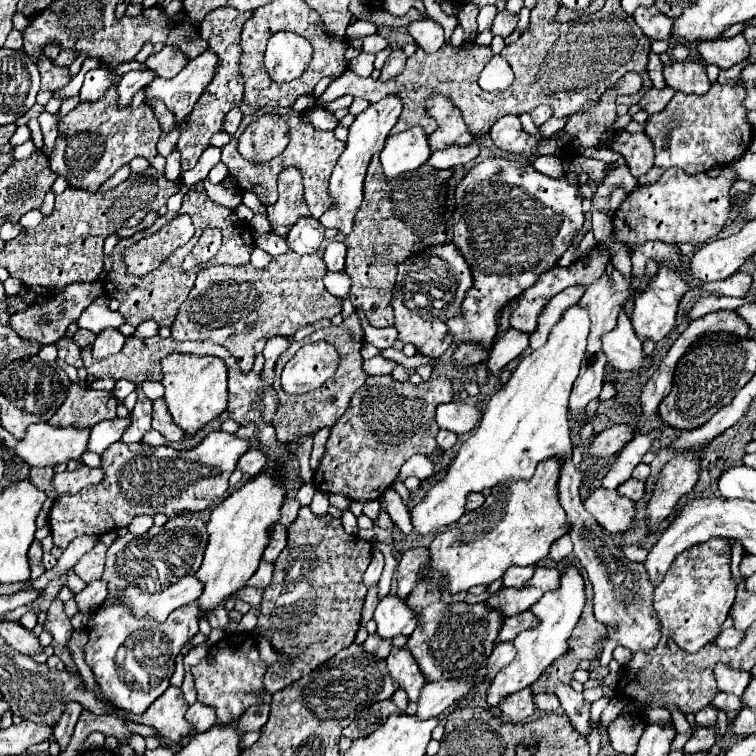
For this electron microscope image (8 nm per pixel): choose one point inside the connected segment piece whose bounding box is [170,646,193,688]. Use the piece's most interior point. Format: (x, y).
(176, 680)

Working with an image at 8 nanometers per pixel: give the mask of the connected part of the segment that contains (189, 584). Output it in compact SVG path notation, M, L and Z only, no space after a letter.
M177 516L161 528L153 526L143 536L133 536L129 532L125 536L119 536L107 550L107 564L101 580L107 582L109 594L103 604L111 604L111 600L119 596L119 600L123 600L127 608L131 608L131 616L153 616L155 622L167 620L167 616L173 610L191 604L199 598L203 584L195 578L195 574L203 560L205 546L207 546L207 530L205 530L205 522L199 516Z

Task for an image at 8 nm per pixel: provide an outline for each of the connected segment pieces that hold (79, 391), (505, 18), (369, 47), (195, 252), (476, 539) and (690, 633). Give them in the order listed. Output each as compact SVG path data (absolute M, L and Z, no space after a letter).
M71 384L65 402L49 420L53 426L91 428L97 422L115 418L115 398L105 390L83 390L79 384Z
M507 10L499 12L499 14L497 14L497 18L495 18L495 22L493 22L493 26L491 26L493 36L507 38L507 36L509 36L509 34L515 30L517 20L519 20L519 16L511 16Z
M371 34L371 36L365 36L361 40L363 40L363 50L367 50L371 54L375 54L375 52L379 52L379 50L383 50L387 46L387 40L383 36L379 36L379 34Z
M205 228L205 234L200 237L197 246L191 250L191 254L185 258L183 268L189 272L195 266L201 266L209 262L221 248L221 232L215 228Z
M545 460L529 482L505 482L487 496L481 508L465 512L457 524L435 534L429 544L429 566L419 572L419 582L431 580L439 584L439 590L447 584L449 594L457 594L471 586L491 584L513 564L531 566L545 558L549 546L569 530L565 510L557 498L557 476L559 460Z
M711 538L679 554L653 596L655 612L661 620L661 632L673 636L679 648L687 652L699 652L699 648L709 644L721 632L733 600L735 582L731 578L731 550L729 542L723 538Z

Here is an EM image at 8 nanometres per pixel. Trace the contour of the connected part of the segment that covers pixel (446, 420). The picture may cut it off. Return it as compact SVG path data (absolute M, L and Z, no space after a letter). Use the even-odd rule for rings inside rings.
M453 400L453 402L437 406L435 422L439 424L439 428L451 430L455 434L465 434L477 426L479 410L467 402Z

